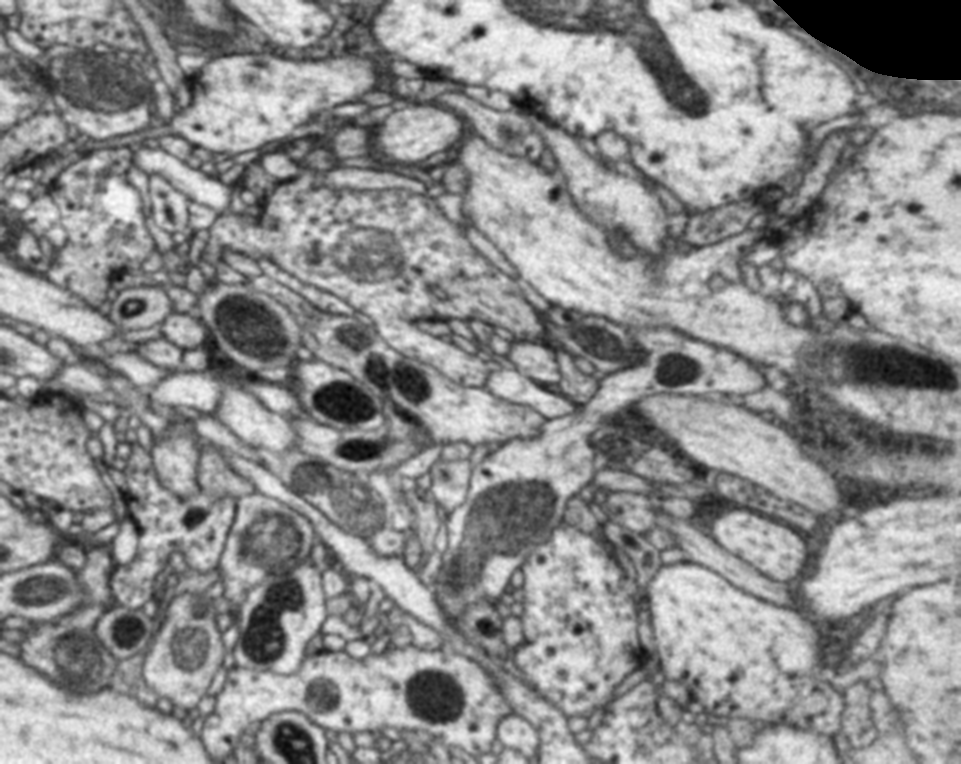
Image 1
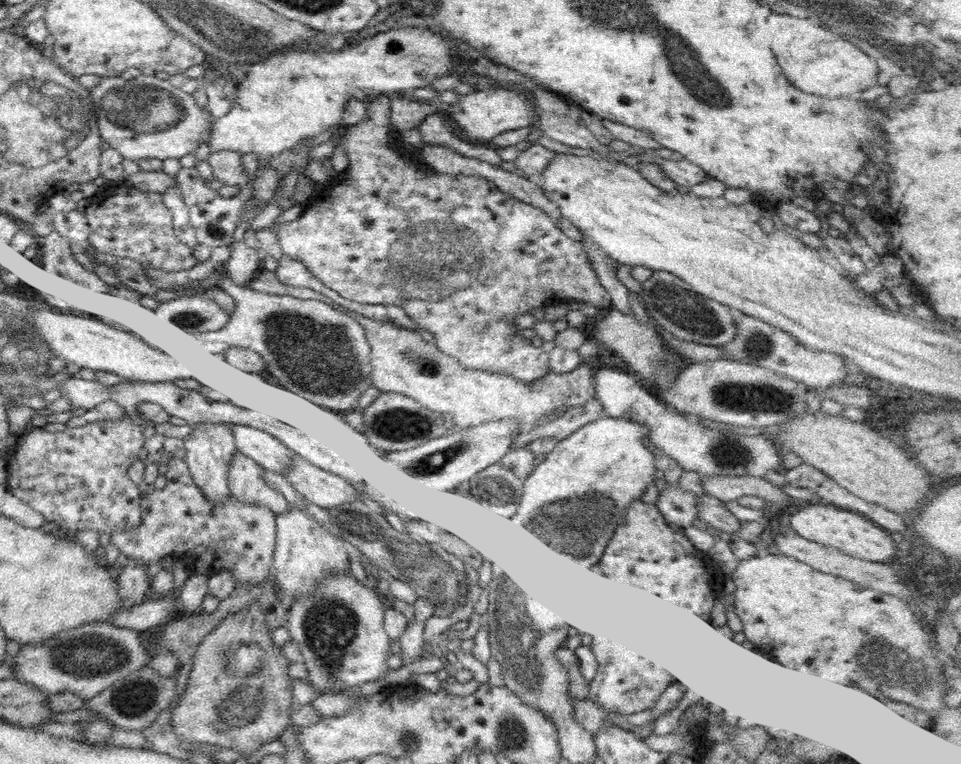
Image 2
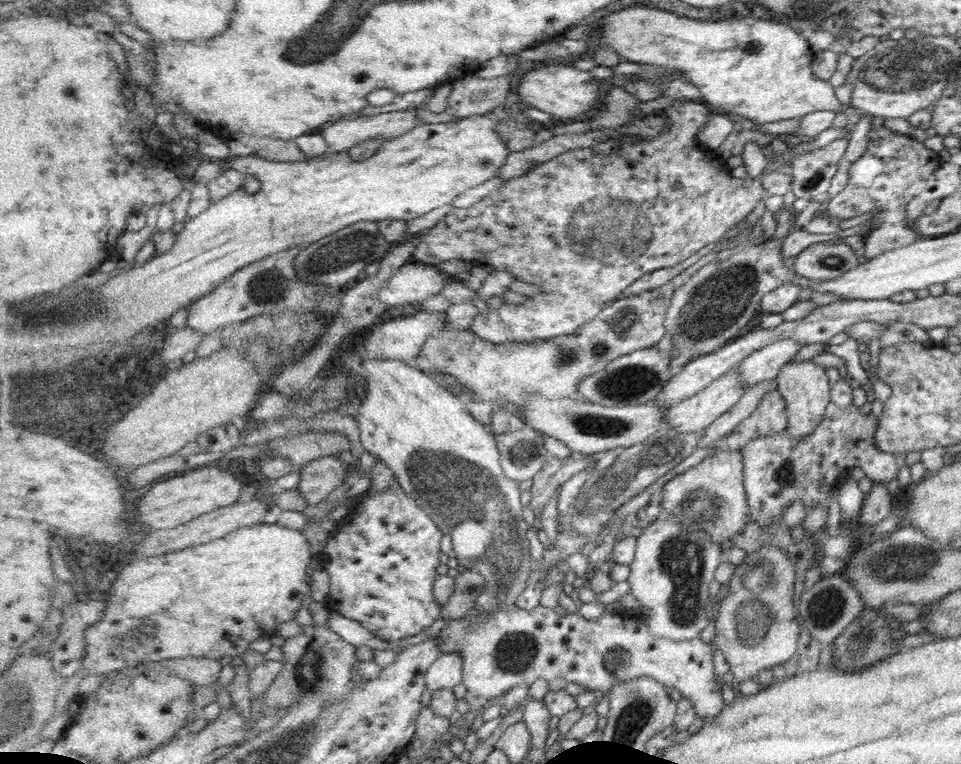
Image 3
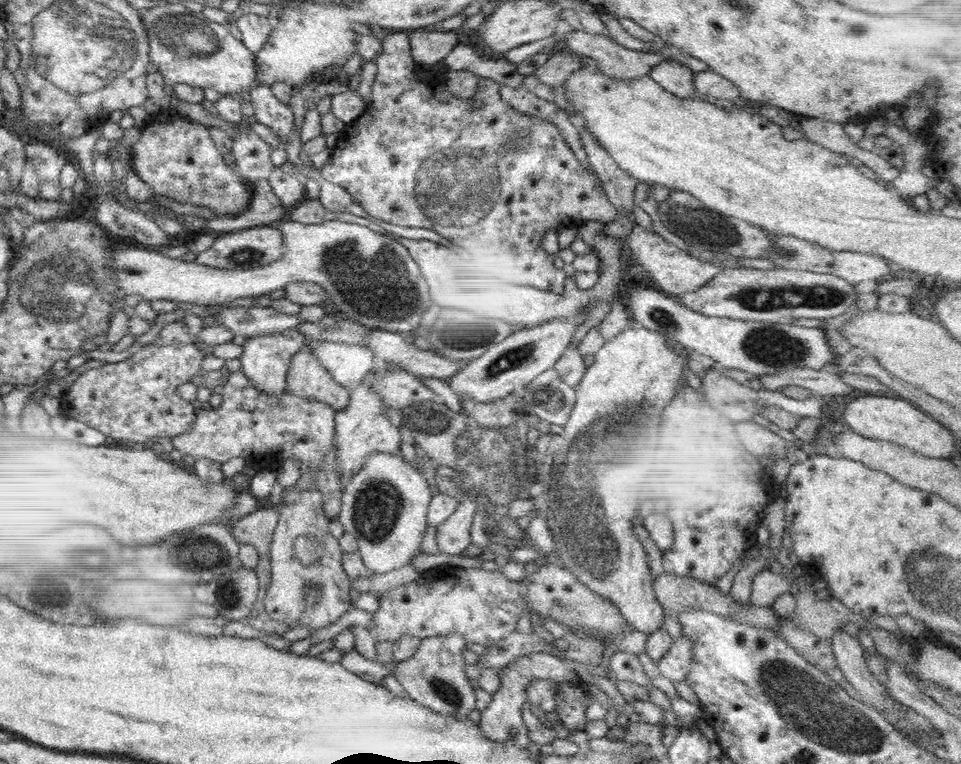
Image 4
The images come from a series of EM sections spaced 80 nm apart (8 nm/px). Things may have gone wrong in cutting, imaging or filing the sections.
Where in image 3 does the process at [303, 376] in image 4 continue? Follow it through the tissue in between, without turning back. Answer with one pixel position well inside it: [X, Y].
[768, 417]

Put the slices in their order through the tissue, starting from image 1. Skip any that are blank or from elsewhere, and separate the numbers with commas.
1, 3, 2, 4

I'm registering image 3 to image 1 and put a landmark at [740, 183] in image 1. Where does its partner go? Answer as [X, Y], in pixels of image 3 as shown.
[246, 113]

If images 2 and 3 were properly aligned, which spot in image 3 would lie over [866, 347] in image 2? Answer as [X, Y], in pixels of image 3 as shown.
[160, 298]

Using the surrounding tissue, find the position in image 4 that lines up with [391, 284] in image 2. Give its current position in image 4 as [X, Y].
[422, 211]

